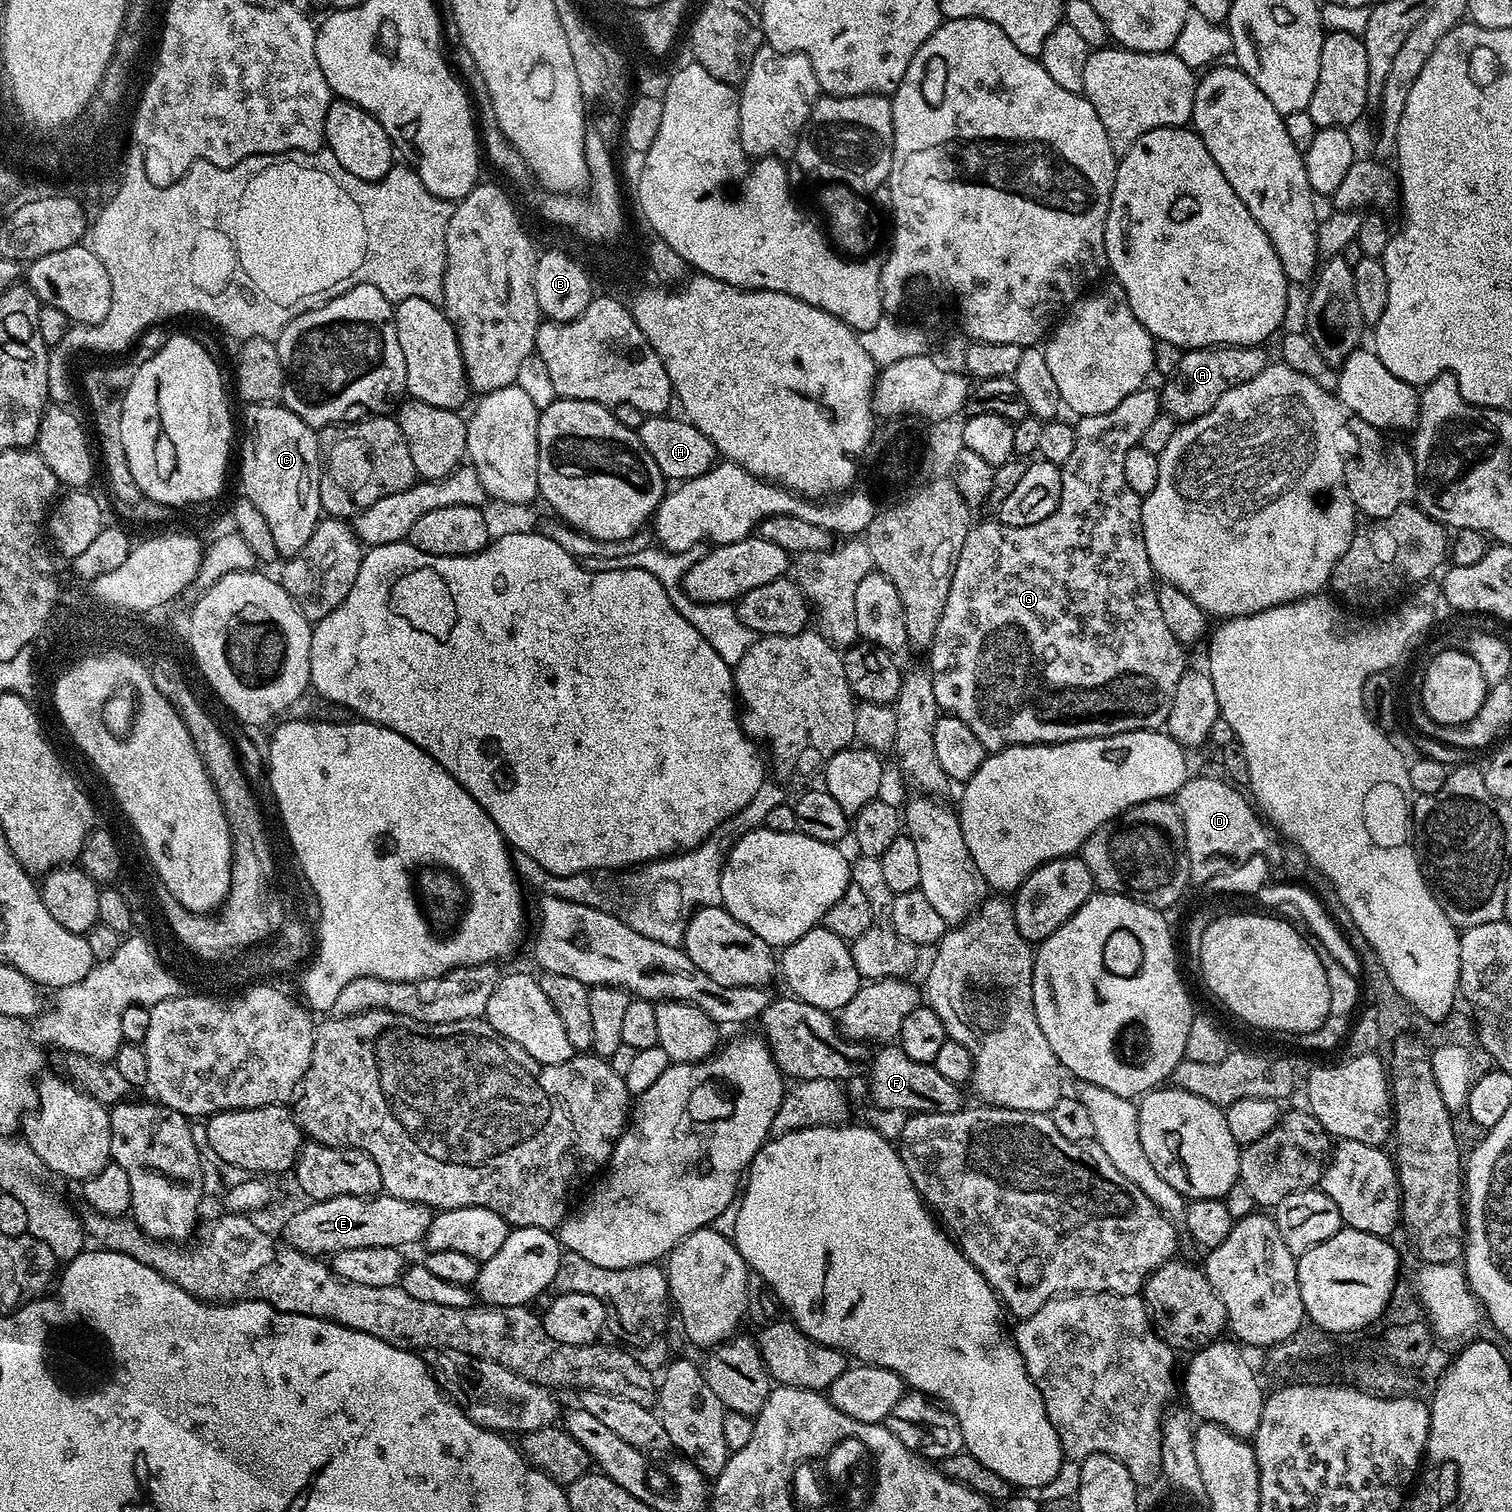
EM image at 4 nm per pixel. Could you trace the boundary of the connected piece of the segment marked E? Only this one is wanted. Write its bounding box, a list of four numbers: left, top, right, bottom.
[283,1194,433,1257]

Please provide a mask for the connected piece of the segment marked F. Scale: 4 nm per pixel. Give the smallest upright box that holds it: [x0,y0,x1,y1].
[868,1046,966,1114]

